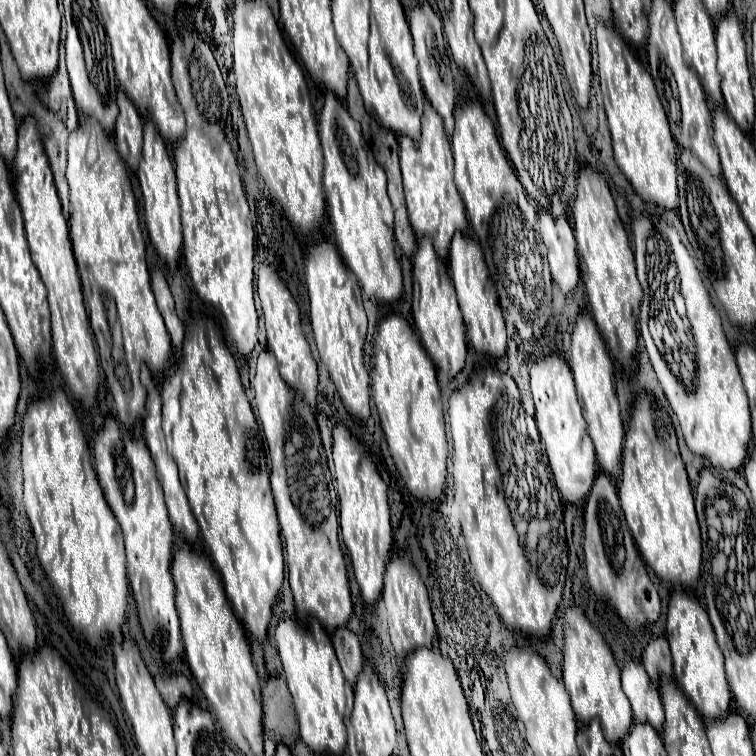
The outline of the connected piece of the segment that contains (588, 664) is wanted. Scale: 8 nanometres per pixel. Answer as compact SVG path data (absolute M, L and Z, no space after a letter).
M576 606L566 610L564 616L564 664L562 664L566 692L570 696L570 704L574 714L582 722L590 722L592 718L600 720L602 732L610 744L622 742L622 738L632 728L632 712L630 702L620 686L620 668L604 642L602 634L588 622L584 612Z

